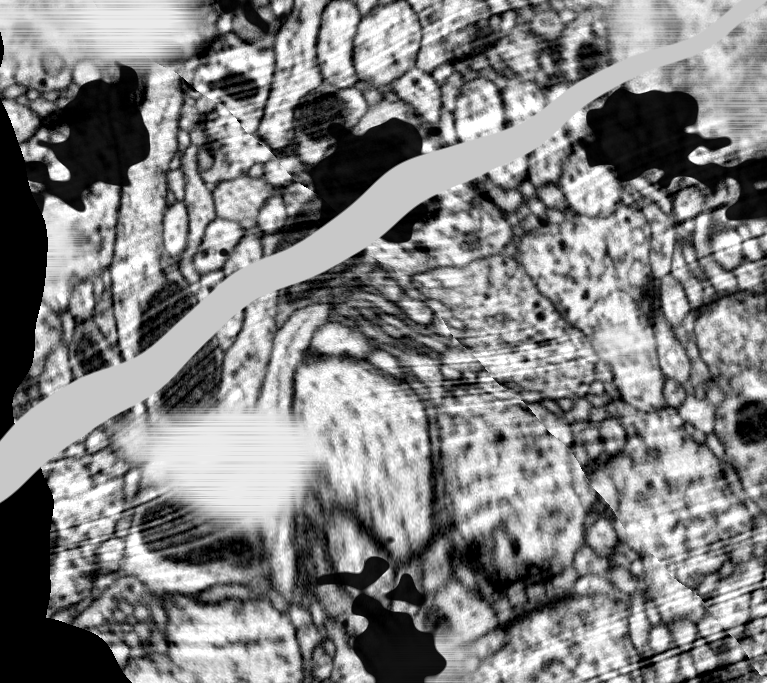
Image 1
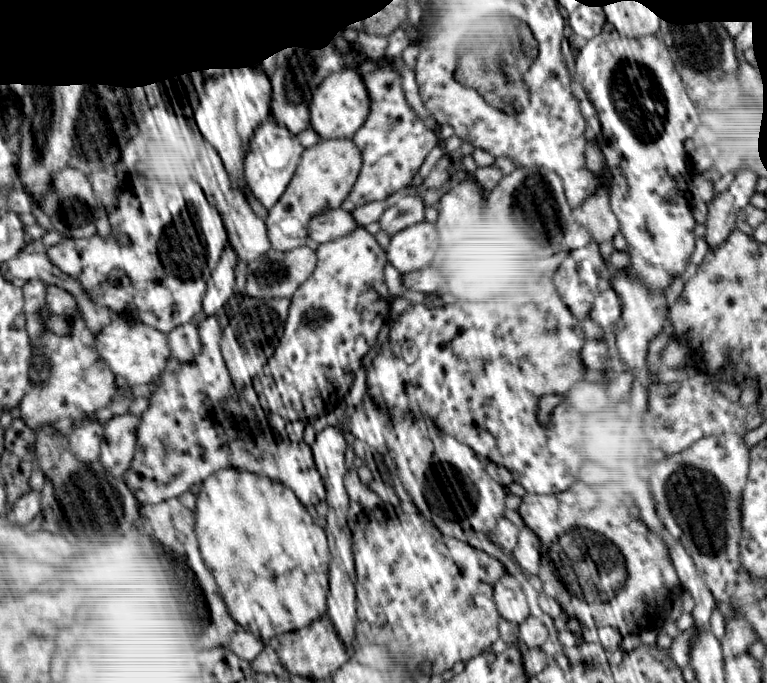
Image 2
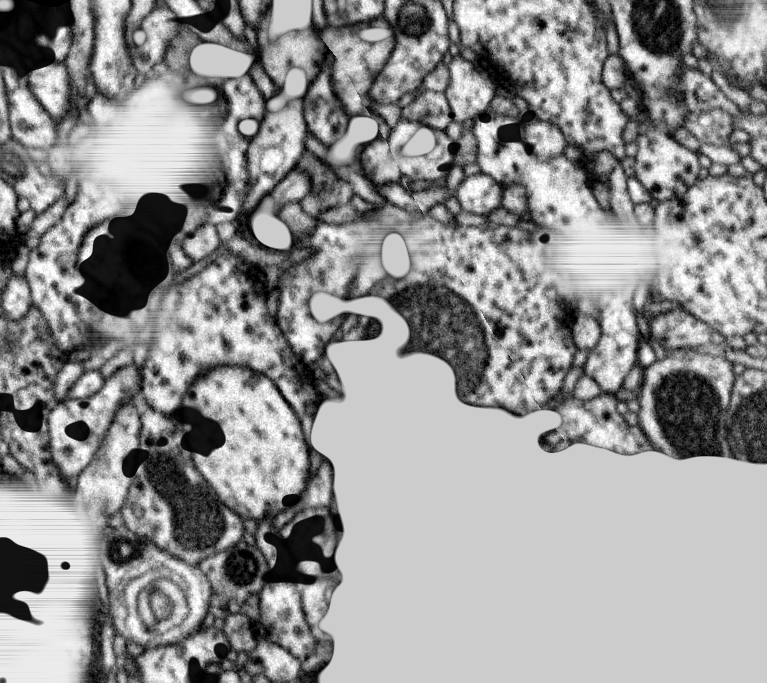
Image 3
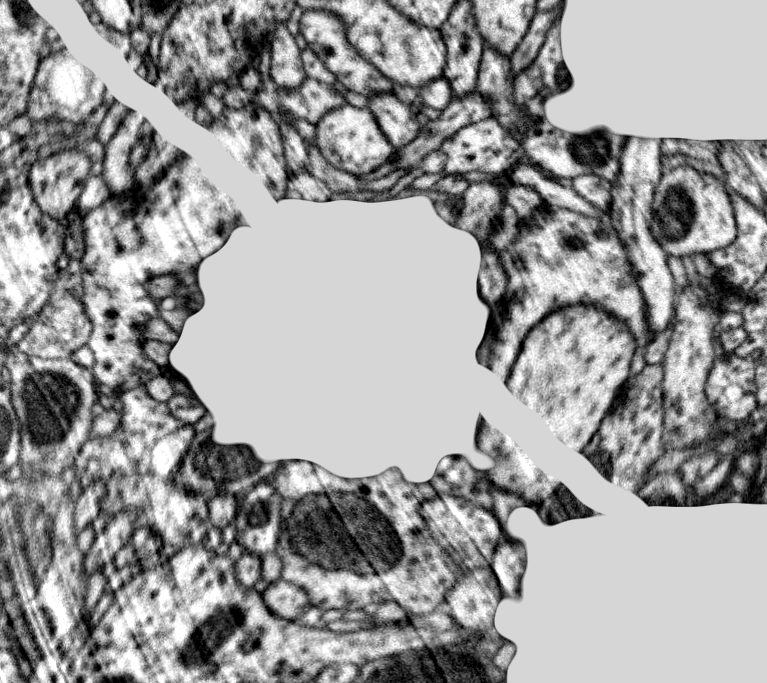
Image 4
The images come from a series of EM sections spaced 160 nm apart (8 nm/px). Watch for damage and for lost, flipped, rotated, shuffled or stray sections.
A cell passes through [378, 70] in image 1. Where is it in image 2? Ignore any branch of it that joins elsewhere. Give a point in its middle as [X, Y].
[326, 176]

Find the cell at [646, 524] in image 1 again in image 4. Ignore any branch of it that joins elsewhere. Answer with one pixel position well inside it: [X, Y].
[140, 462]

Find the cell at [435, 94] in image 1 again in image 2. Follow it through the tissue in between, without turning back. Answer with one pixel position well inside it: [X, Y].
[329, 226]

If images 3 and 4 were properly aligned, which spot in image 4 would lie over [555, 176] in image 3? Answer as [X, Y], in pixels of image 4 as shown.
[183, 202]

